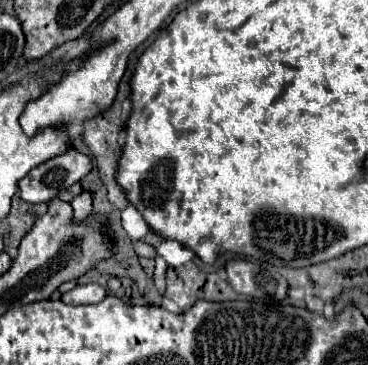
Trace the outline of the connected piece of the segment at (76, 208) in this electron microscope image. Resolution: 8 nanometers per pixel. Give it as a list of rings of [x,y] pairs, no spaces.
[[[81,192],[73,202],[73,220],[83,222],[91,212],[91,192]]]

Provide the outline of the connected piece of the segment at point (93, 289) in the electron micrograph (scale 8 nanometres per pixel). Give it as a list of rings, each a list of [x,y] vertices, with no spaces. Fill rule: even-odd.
[[[85,284],[85,286],[75,286],[73,290],[65,292],[61,300],[65,304],[97,304],[107,296],[105,288],[99,284]]]

